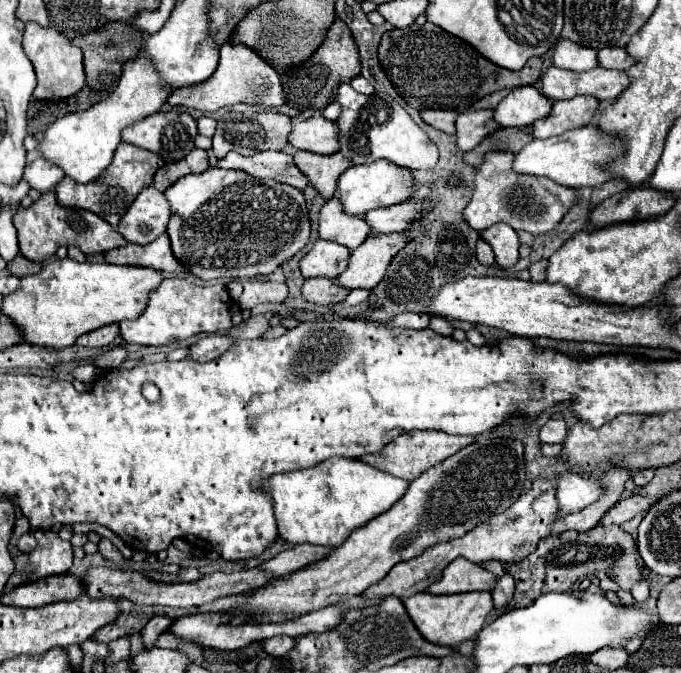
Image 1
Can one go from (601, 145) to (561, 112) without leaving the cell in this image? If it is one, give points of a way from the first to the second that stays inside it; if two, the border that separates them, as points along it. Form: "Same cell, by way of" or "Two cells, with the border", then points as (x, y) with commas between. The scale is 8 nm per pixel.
Two cells, with the border (533, 139), (548, 139), (554, 136), (560, 136), (560, 134), (563, 134), (568, 130), (575, 130), (576, 128), (587, 126), (590, 124)

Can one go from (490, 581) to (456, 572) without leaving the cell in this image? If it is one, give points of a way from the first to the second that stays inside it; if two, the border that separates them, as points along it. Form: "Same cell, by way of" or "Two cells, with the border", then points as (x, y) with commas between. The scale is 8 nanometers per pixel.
Same cell, by way of (473, 575)

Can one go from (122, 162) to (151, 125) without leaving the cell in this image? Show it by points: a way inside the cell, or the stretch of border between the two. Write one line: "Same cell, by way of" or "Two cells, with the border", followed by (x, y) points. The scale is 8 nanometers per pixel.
Two cells, with the border (121, 141), (128, 142), (128, 144), (133, 144), (150, 152), (155, 152), (164, 160), (165, 164)

